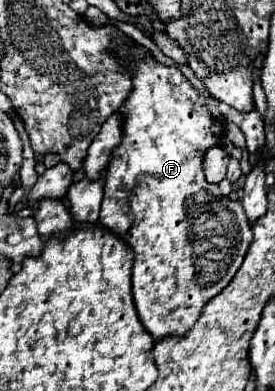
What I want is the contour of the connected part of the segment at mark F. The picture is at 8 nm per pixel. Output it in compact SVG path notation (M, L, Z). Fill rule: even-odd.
M115 40L111 46L123 60L121 64L129 70L133 90L119 108L123 136L111 152L99 224L125 240L133 250L133 302L143 326L155 340L159 340L163 336L185 336L189 332L205 304L221 292L239 270L253 240L253 232L243 216L241 202L221 196L219 186L207 184L203 174L205 152L219 146L223 140L225 118L219 112L219 100L211 98L207 90L197 90L177 66L167 66L155 60L155 56L131 58L133 46L133 40Z

